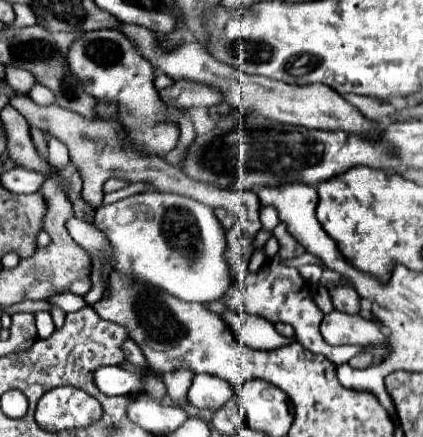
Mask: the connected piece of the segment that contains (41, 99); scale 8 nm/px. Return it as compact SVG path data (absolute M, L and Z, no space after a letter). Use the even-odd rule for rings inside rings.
M38 84L38 86L34 86L32 90L30 90L30 94L28 94L30 98L32 98L32 102L34 104L38 104L38 106L48 106L48 104L52 104L54 102L54 94L46 88L46 86L42 86L42 84Z

